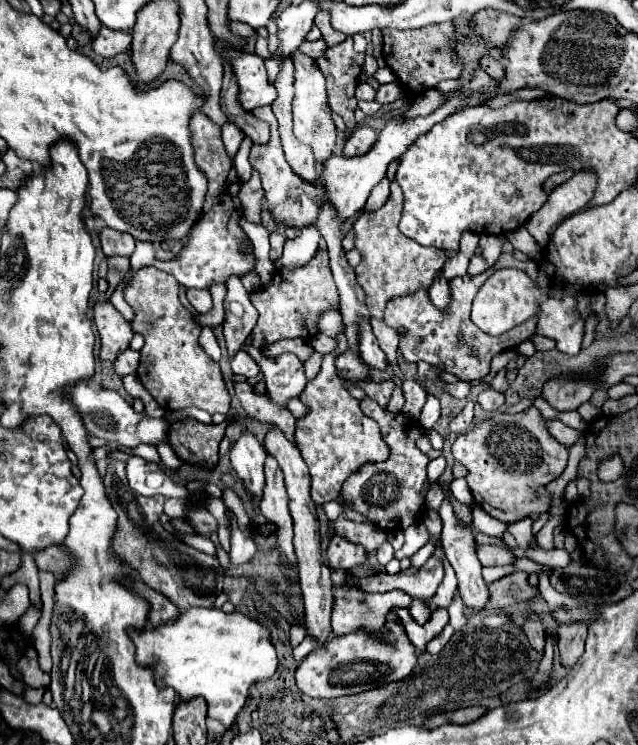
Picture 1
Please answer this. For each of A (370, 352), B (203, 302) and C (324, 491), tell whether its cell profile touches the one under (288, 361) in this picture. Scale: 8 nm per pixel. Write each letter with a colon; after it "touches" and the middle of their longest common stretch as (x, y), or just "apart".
A: apart
B: apart
C: touches (303, 389)

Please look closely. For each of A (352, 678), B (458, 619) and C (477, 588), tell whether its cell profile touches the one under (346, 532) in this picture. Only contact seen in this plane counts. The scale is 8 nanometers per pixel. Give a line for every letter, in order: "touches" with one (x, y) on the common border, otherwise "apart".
A: apart
B: apart
C: apart

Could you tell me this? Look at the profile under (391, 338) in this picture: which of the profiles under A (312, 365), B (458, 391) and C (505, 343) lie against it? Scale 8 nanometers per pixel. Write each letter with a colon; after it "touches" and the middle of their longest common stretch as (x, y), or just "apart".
A: apart
B: apart
C: touches (389, 325)

